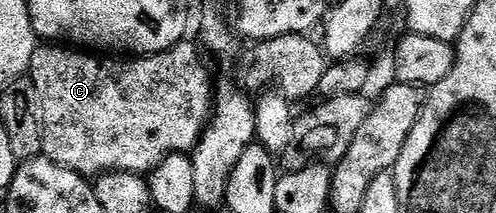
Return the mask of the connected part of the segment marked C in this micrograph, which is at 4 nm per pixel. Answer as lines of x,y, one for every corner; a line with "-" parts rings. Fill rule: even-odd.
182,42
165,52
156,52
154,56
143,56
140,58
105,58
94,54
89,50
74,50
69,46
38,46
31,58
31,66
28,75
35,86
35,94
39,98
41,107
41,137
43,138
42,153
48,160
63,166
67,170
75,170
80,176
86,178
97,178
107,172
136,172
138,174
151,174
163,161
173,152
192,153
197,147
197,142
213,114
213,102
215,99
215,79
209,73
205,65
206,57
202,49
196,43

